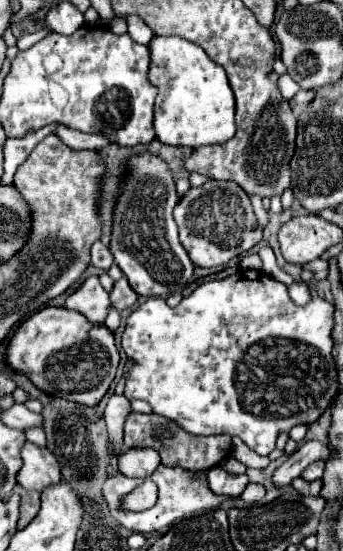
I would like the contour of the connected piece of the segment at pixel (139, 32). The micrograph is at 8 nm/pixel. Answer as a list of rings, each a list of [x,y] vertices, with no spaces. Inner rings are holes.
[[[124,16],[126,18],[126,24],[130,26],[130,36],[136,40],[136,42],[140,42],[140,44],[148,44],[150,42],[150,38],[154,36],[154,32],[142,22],[142,18],[138,18],[138,16]]]

